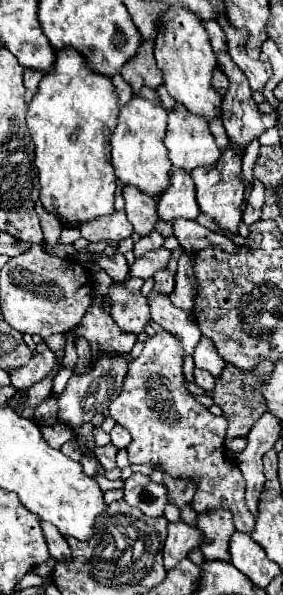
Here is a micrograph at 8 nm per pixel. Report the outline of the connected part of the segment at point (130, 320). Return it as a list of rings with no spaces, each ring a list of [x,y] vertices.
[[[114,284],[114,286],[110,288],[110,292],[108,292],[108,298],[110,298],[110,306],[112,306],[110,316],[112,316],[112,320],[118,324],[118,328],[120,328],[122,332],[140,334],[140,332],[148,330],[150,320],[152,320],[152,318],[150,318],[150,306],[148,306],[148,300],[140,294],[140,290],[138,290],[138,292],[128,292],[128,290],[124,288],[124,284]]]

